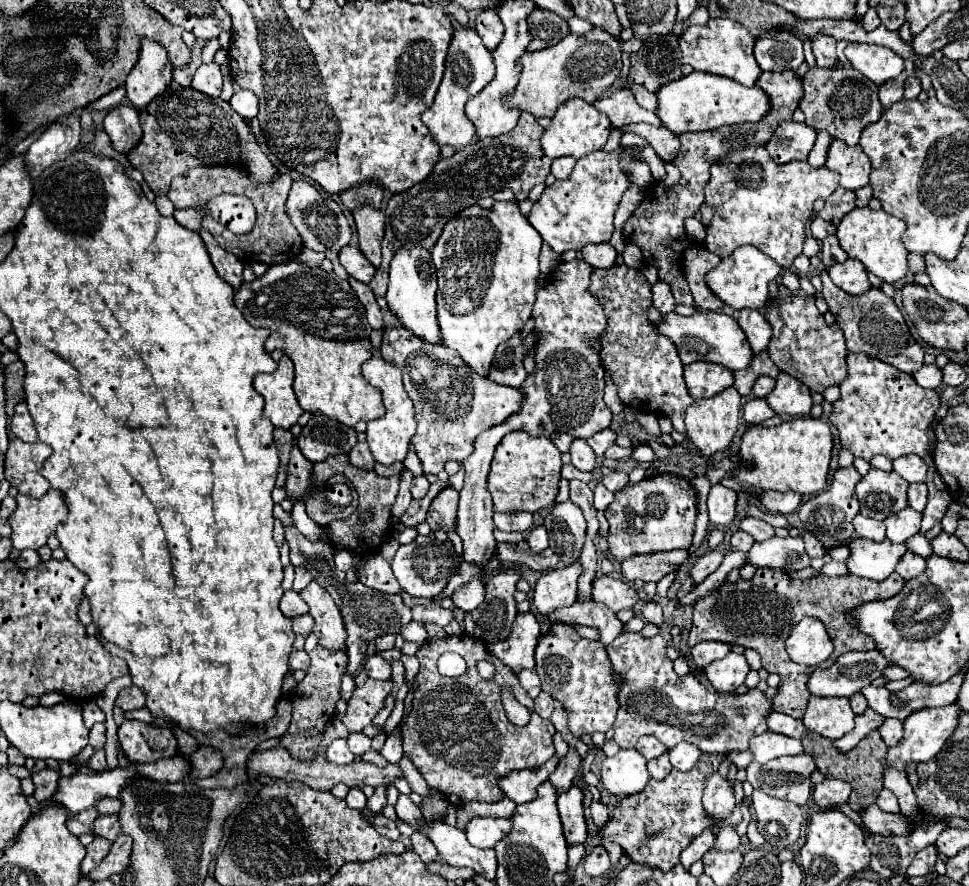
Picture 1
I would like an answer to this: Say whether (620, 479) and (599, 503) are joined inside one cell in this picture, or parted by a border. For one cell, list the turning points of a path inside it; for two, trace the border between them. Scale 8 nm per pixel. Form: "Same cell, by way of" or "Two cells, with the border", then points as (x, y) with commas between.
Two cells, with the border (602, 480), (602, 484), (604, 484), (604, 486), (610, 492), (615, 493)

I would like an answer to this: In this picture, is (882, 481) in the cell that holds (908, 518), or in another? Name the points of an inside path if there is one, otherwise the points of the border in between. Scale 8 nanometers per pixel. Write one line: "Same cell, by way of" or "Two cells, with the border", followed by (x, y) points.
Two cells, with the border (884, 521), (888, 516), (891, 516), (896, 512), (900, 512), (900, 510), (904, 510), (904, 508), (907, 508), (909, 505)

